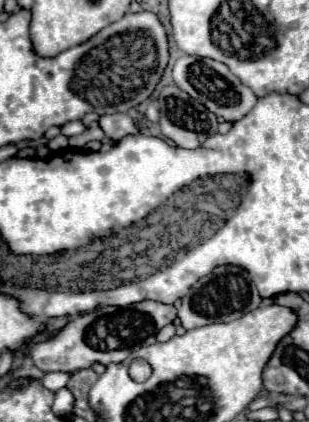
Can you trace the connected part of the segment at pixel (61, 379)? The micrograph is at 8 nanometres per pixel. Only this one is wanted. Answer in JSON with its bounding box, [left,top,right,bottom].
[40,371,74,391]

